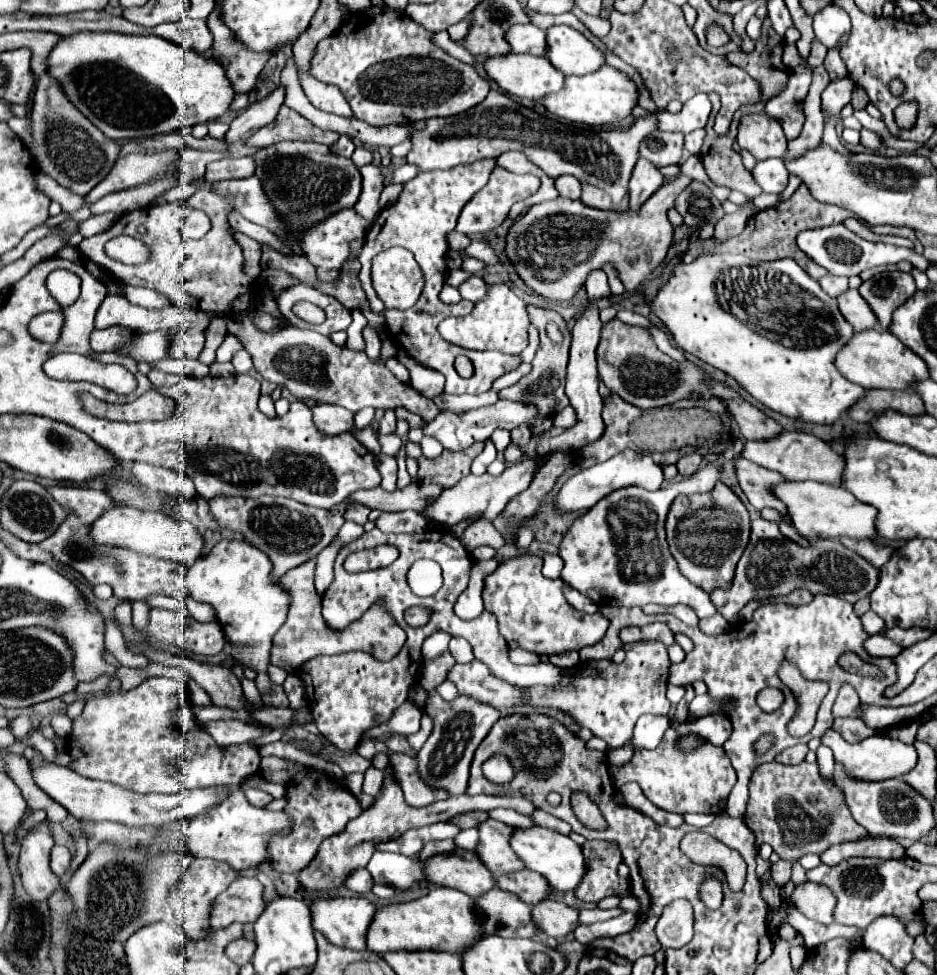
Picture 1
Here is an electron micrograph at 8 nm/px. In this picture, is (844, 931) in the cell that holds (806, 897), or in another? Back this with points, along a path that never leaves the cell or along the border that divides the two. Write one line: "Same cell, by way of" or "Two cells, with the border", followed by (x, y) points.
Two cells, with the border (790, 903), (797, 908), (799, 913), (802, 913), (809, 919), (817, 919), (823, 925), (830, 925), (834, 921)

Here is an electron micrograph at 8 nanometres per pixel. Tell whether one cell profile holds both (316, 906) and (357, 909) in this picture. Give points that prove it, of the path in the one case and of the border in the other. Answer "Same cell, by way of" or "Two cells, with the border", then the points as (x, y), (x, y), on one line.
Same cell, by way of (337, 910)

